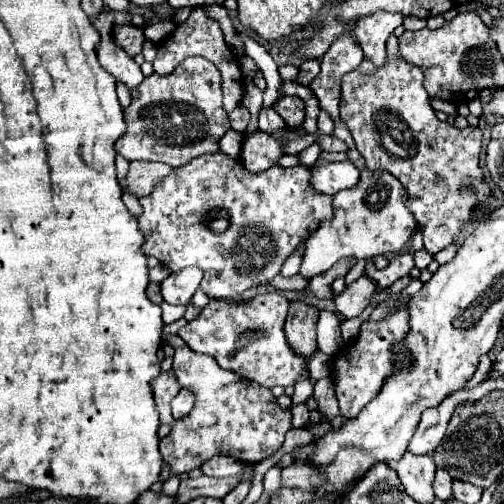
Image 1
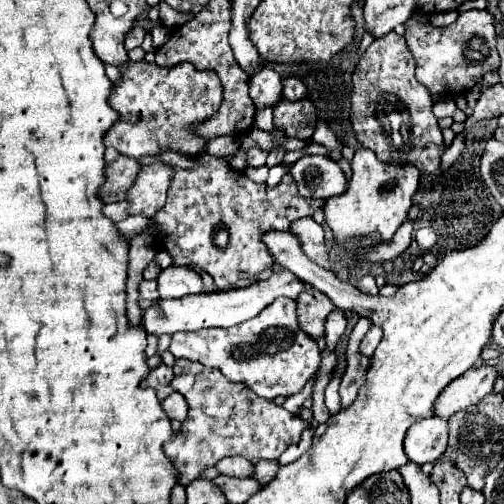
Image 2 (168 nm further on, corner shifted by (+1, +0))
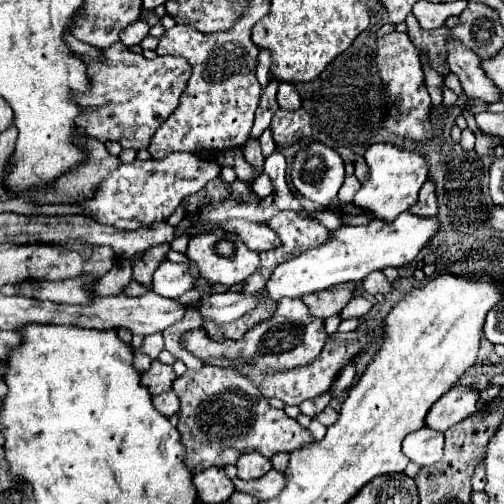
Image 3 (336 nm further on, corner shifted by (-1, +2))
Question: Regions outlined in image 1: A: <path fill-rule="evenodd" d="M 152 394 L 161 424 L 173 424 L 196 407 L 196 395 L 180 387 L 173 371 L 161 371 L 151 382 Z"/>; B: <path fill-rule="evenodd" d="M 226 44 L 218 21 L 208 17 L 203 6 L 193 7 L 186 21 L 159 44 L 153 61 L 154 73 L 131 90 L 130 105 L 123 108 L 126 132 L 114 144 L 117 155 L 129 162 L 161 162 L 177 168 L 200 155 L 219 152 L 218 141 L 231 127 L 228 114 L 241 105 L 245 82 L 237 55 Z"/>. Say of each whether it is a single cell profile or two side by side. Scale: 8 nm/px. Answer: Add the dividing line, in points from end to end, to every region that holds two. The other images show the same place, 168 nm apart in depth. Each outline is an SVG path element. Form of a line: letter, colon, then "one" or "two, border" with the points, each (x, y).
A: two, border (181, 388), (170, 401), (171, 416), (175, 419)
B: two, border (154, 72), (168, 74), (188, 56), (207, 58), (221, 74), (222, 107), (228, 113)

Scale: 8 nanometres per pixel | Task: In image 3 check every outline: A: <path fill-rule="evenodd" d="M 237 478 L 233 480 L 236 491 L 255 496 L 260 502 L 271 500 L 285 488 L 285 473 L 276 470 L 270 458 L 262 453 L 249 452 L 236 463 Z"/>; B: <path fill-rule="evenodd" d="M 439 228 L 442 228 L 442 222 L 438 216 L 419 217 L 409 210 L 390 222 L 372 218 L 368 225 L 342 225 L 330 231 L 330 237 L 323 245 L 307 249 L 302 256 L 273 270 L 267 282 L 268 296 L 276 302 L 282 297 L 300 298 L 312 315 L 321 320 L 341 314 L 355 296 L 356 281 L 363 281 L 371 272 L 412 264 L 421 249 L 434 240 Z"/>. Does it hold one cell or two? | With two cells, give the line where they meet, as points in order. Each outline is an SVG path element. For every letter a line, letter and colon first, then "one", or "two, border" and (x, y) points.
A: two, border (273, 468), (258, 479), (244, 480), (237, 478)
B: two, border (354, 282), (339, 282), (321, 291), (306, 293), (300, 298)

